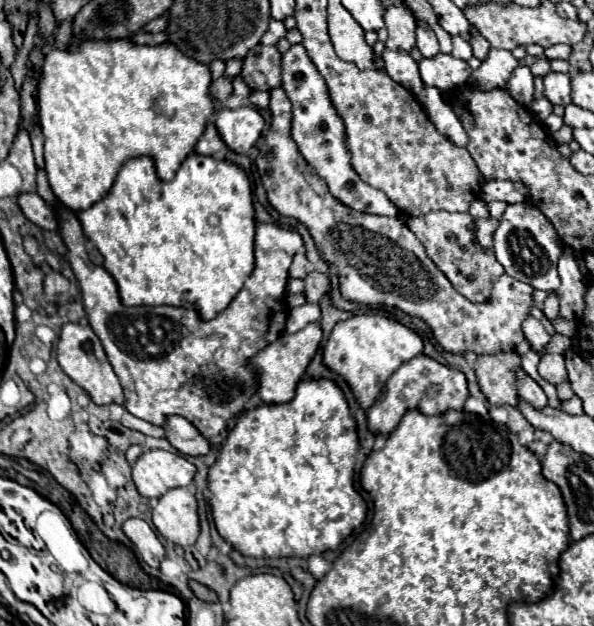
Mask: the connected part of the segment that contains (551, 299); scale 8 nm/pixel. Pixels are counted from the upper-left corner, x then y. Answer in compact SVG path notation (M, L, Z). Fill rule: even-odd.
M552 291L544 301L544 315L552 321L552 315L558 315L558 309L560 309L560 297Z

